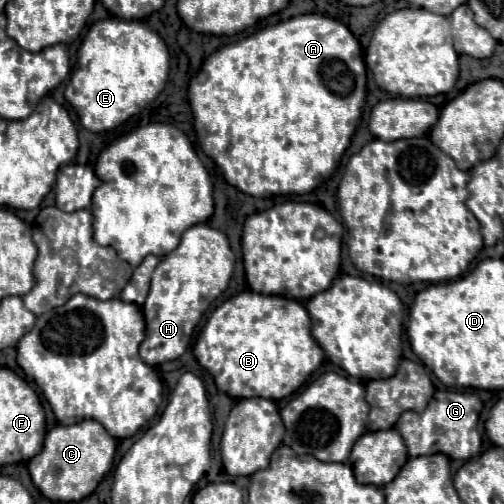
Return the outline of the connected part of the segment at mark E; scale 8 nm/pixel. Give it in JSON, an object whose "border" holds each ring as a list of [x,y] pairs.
{"border":[[[105,18],[89,28],[77,52],[77,66],[73,68],[71,80],[67,84],[67,102],[75,108],[81,124],[87,130],[105,132],[123,124],[127,118],[139,114],[147,104],[151,104],[157,98],[157,94],[165,88],[167,74],[169,74],[169,52],[157,32],[153,32],[147,24],[137,20]]]}

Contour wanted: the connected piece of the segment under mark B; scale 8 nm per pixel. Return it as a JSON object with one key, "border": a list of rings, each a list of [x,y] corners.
{"border":[[[245,290],[225,300],[211,312],[205,328],[198,335],[193,354],[199,360],[199,364],[213,376],[217,388],[223,390],[225,394],[233,398],[261,396],[269,400],[281,400],[301,390],[325,359],[321,346],[317,346],[311,334],[309,312],[305,310],[303,304],[299,304],[297,300],[281,296],[265,296],[251,290]]]}

